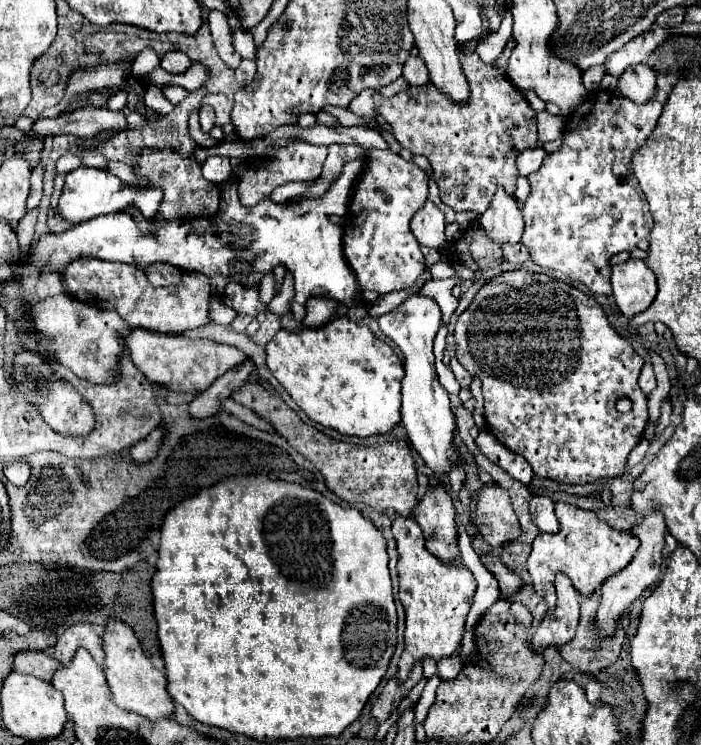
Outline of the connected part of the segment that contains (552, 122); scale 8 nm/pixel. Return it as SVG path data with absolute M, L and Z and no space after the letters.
M538 111L536 121L538 121L538 137L542 143L558 139L564 131L564 117L560 117L560 115L552 115L548 111Z

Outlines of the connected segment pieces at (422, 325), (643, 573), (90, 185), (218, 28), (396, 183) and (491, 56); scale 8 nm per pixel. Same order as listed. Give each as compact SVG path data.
M412 295L390 313L378 317L378 325L380 331L388 335L404 355L406 375L402 379L402 423L408 431L412 447L436 475L444 475L450 471L450 465L462 465L462 459L452 445L452 429L456 423L450 411L450 399L434 369L432 341L440 327L440 307L430 297Z
M652 511L644 517L640 517L640 521L630 529L632 535L636 535L640 539L640 547L636 551L636 555L632 557L632 561L620 569L618 573L614 573L610 579L604 581L604 585L600 587L602 591L602 601L600 601L600 609L596 613L596 621L600 627L600 633L612 635L616 619L622 617L630 603L648 587L652 587L658 581L660 575L660 563L662 563L662 547L664 547L664 533L666 533L666 523L664 523L664 515L660 511Z
M80 165L78 169L70 171L66 175L66 183L64 183L64 191L60 195L60 203L58 203L58 211L56 217L60 217L66 223L82 223L88 219L94 219L98 215L104 213L116 213L122 211L128 205L136 205L140 209L140 213L144 213L144 217L154 217L156 209L162 201L162 193L160 189L148 189L148 191L134 191L132 187L124 185L118 177L108 175L102 169L94 169L94 167L86 167Z
M210 11L208 25L210 25L210 33L212 33L212 39L214 39L214 45L216 45L218 55L222 57L222 61L228 67L236 69L242 57L234 51L234 47L230 43L230 31L232 29L228 25L228 15L222 13L222 11Z
M368 149L362 177L354 185L348 221L343 227L343 251L362 289L380 295L414 287L426 271L424 255L410 231L410 219L428 199L426 171L390 149Z
M504 15L502 19L502 25L496 33L488 33L480 39L478 47L476 47L476 53L480 55L480 59L486 64L492 64L504 51L506 47L506 41L512 37L512 15Z

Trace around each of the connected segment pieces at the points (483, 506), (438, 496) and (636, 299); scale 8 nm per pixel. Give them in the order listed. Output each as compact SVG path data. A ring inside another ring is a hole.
M496 483L482 485L478 489L474 521L482 539L490 547L500 547L502 543L512 541L522 533L510 503L508 489Z
M442 483L430 485L414 509L414 519L426 533L426 547L438 559L452 563L460 557L456 539L456 509Z
M628 259L626 263L614 265L610 283L616 305L628 319L646 311L658 293L656 275L642 259Z

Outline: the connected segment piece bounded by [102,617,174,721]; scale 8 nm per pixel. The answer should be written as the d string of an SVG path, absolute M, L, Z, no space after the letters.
M108 619L104 635L102 635L102 647L104 647L104 675L108 681L108 689L112 693L114 703L120 709L140 713L142 717L162 719L174 713L172 697L166 691L166 675L152 667L150 659L144 655L134 631L122 623L120 619Z

